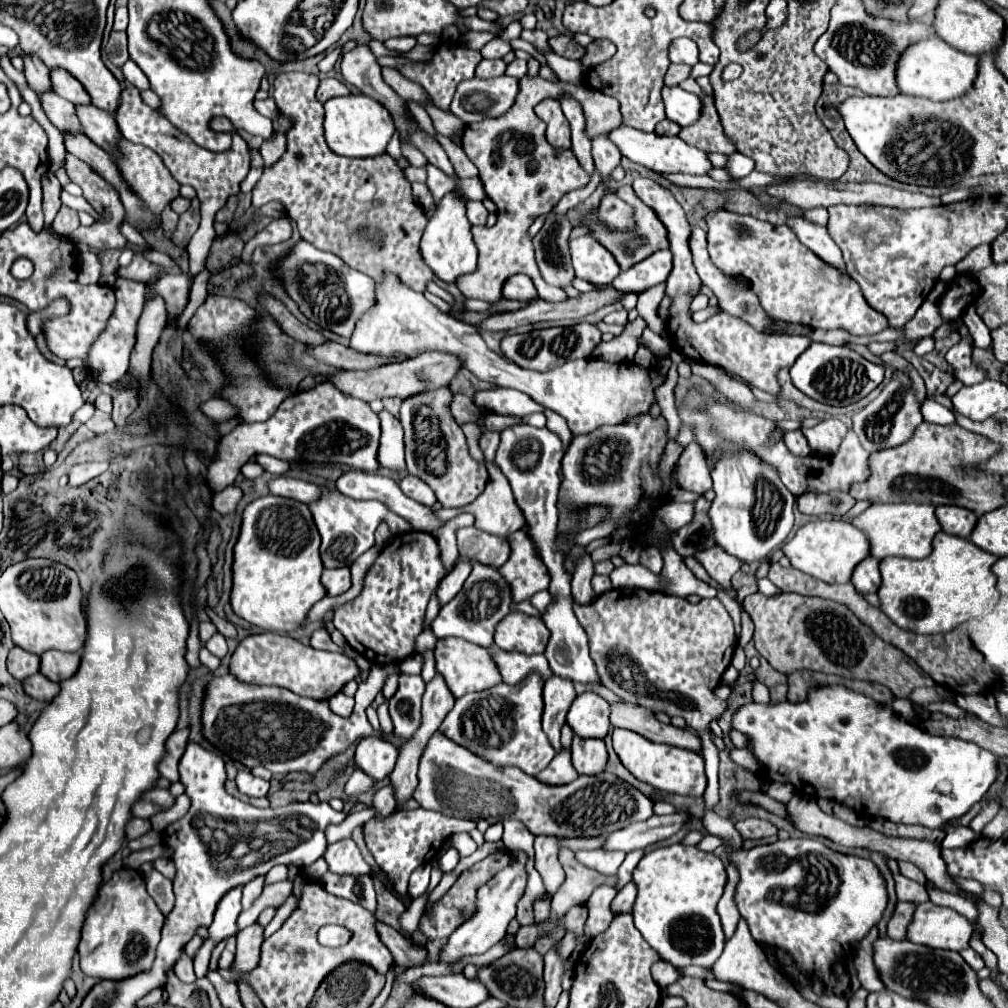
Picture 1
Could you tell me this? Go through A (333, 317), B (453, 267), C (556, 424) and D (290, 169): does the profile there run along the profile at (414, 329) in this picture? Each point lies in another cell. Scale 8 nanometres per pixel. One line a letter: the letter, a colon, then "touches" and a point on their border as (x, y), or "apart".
A: touches (366, 311)
B: apart
C: touches (561, 416)
D: touches (400, 282)

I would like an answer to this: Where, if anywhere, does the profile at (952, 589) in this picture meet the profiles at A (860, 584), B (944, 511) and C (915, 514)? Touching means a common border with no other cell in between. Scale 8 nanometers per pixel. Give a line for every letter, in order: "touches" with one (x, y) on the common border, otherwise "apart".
A: touches (880, 576)
B: touches (955, 534)
C: touches (932, 545)

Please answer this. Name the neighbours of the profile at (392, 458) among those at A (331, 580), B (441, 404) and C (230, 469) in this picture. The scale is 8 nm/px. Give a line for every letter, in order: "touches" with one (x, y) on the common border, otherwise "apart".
A: apart
B: touches (403, 442)
C: touches (379, 441)

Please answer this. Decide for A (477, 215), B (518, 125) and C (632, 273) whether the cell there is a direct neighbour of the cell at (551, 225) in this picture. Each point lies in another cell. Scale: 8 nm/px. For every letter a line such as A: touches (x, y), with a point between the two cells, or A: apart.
A: apart
B: touches (538, 267)
C: apart

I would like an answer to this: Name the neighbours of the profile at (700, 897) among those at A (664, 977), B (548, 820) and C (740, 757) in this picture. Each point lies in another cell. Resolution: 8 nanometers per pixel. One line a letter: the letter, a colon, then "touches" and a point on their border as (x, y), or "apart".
A: touches (669, 962)
B: apart
C: apart

